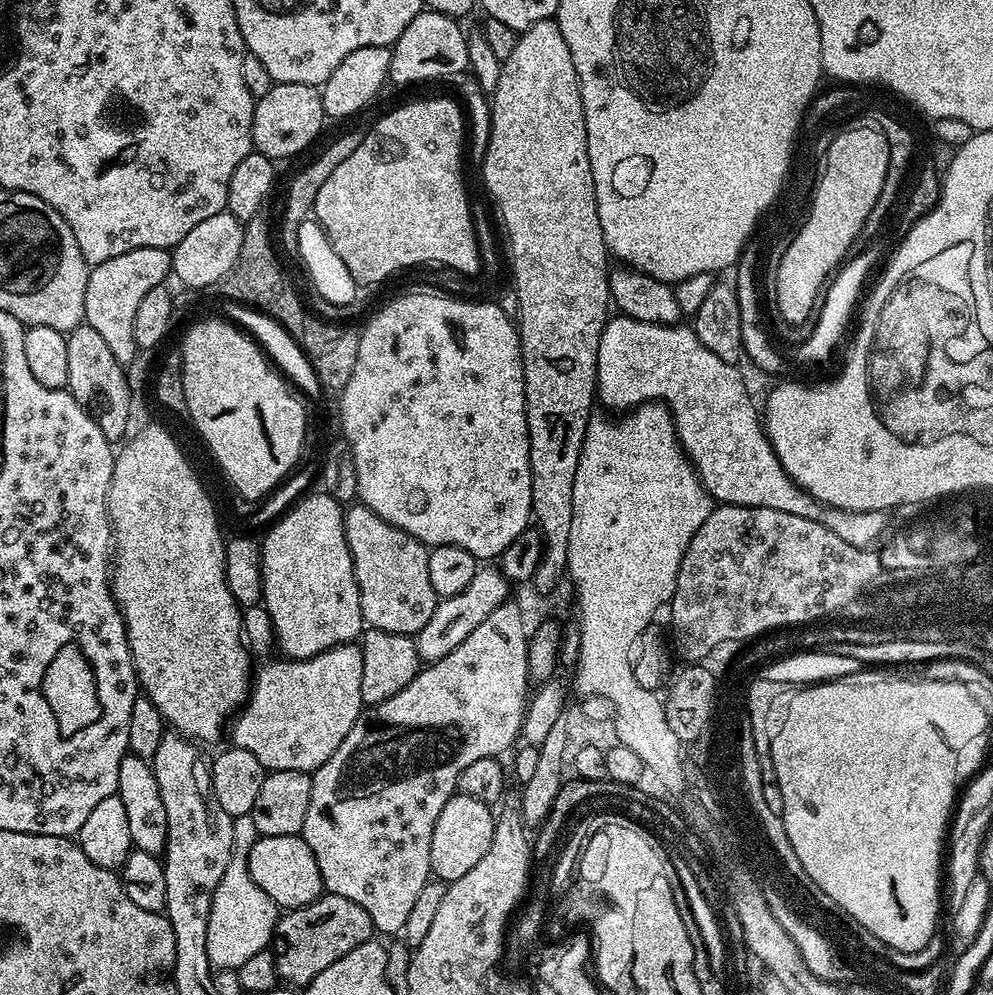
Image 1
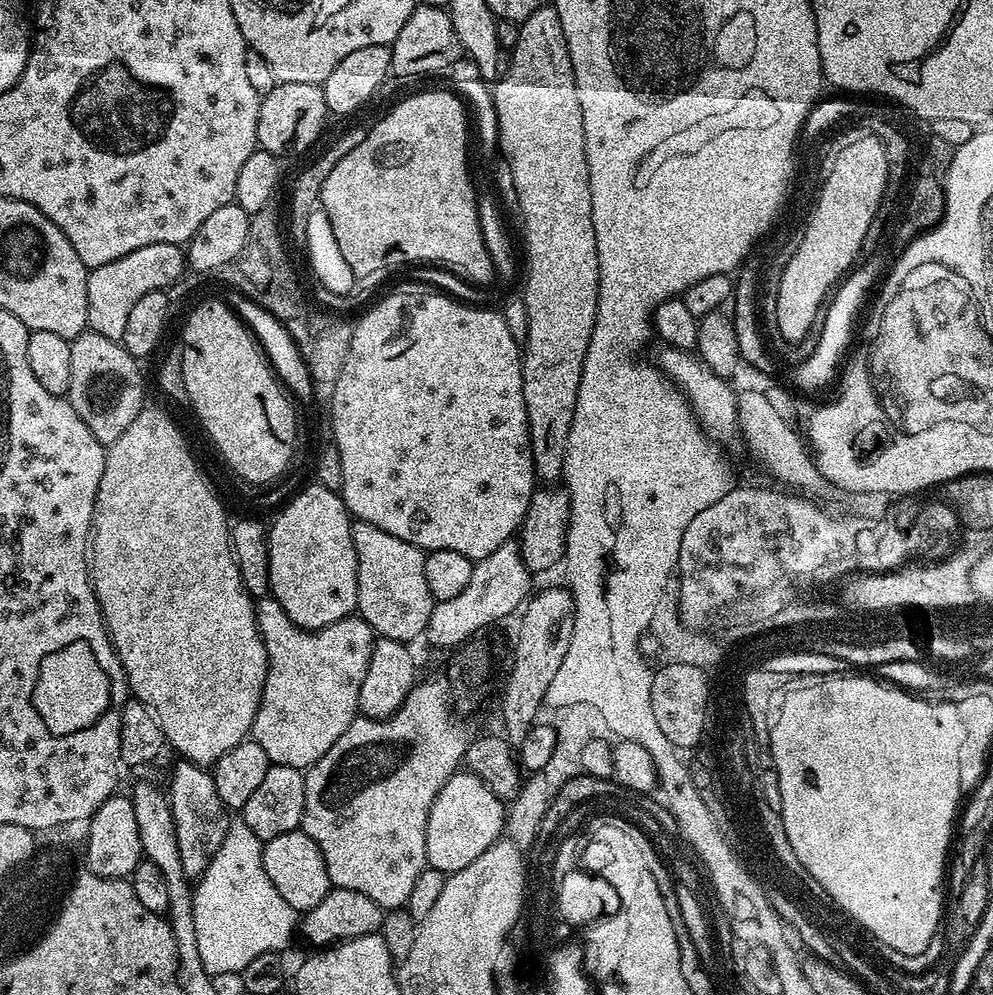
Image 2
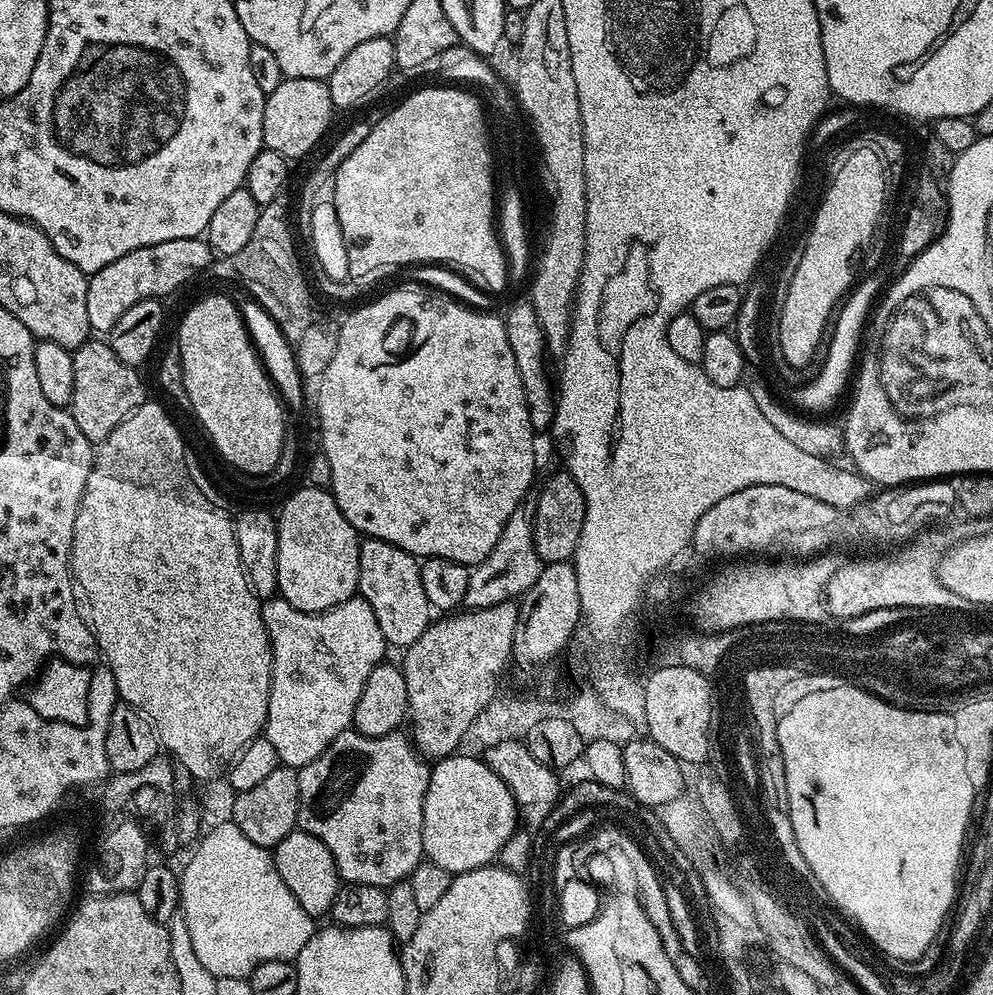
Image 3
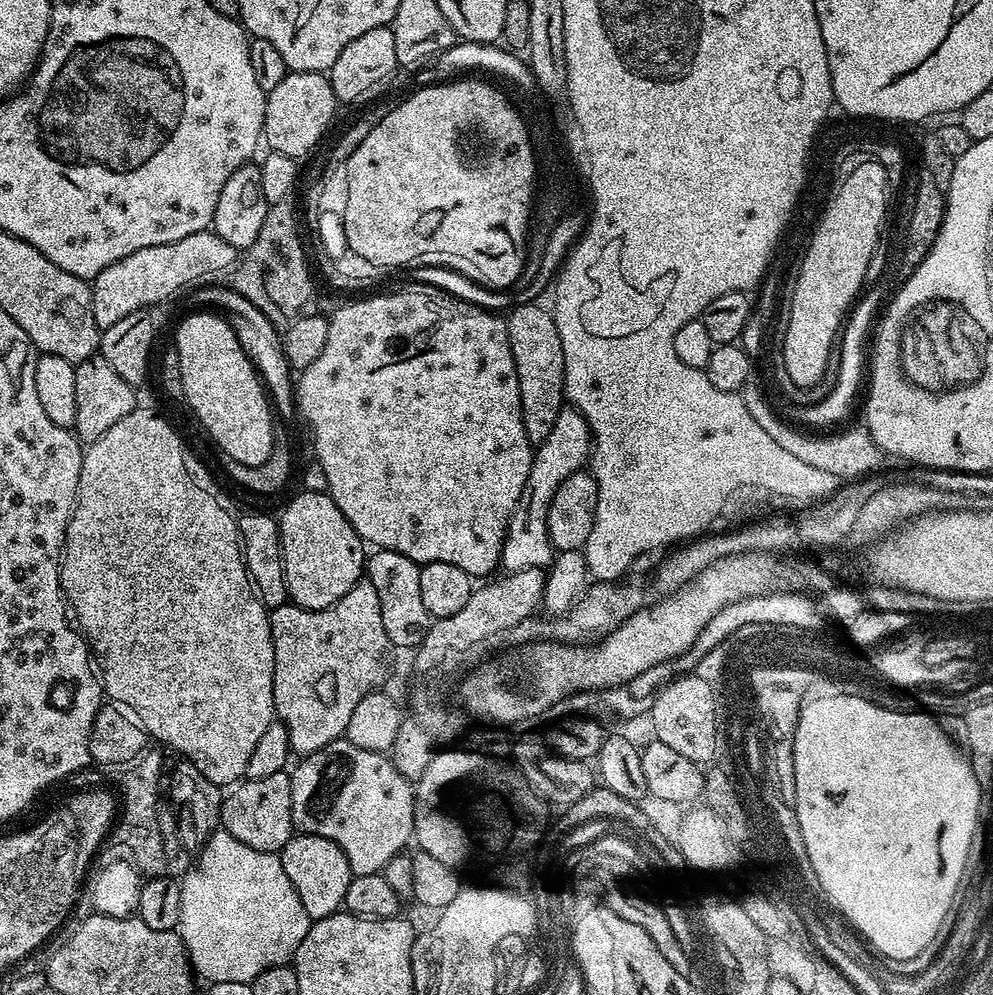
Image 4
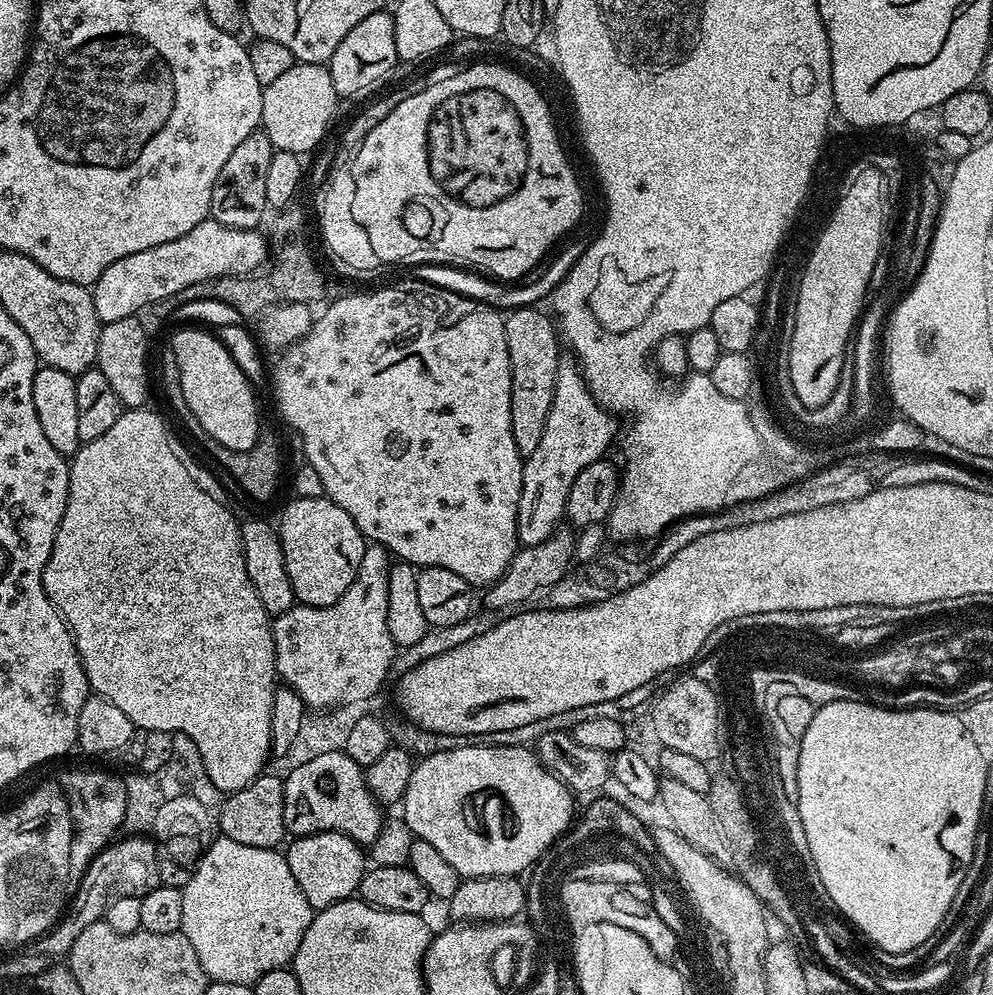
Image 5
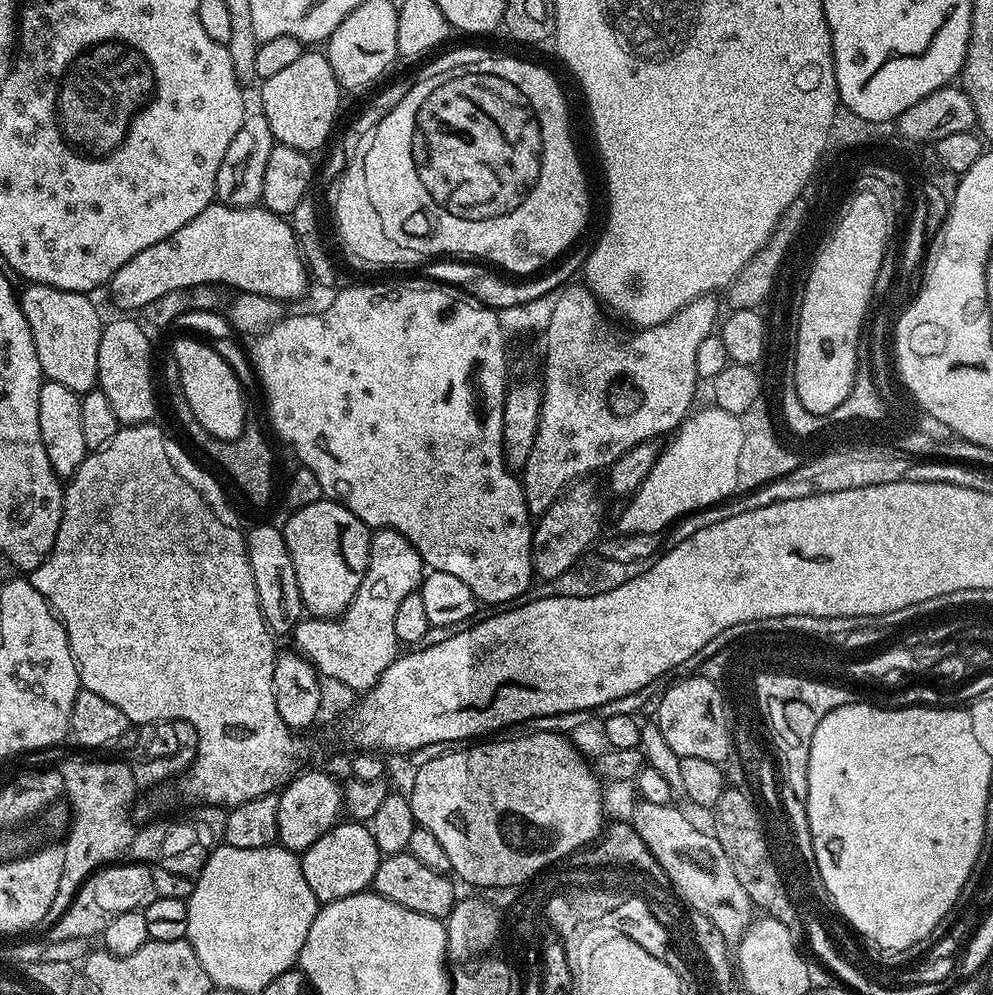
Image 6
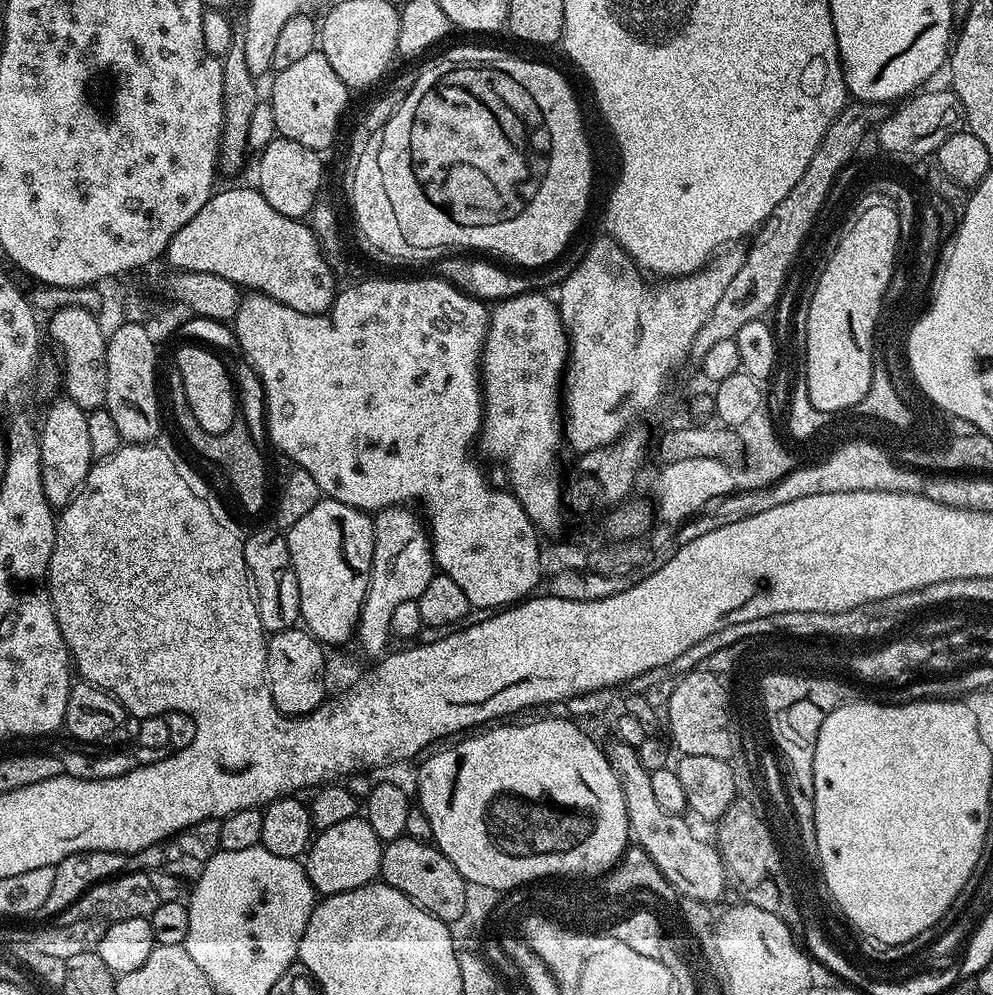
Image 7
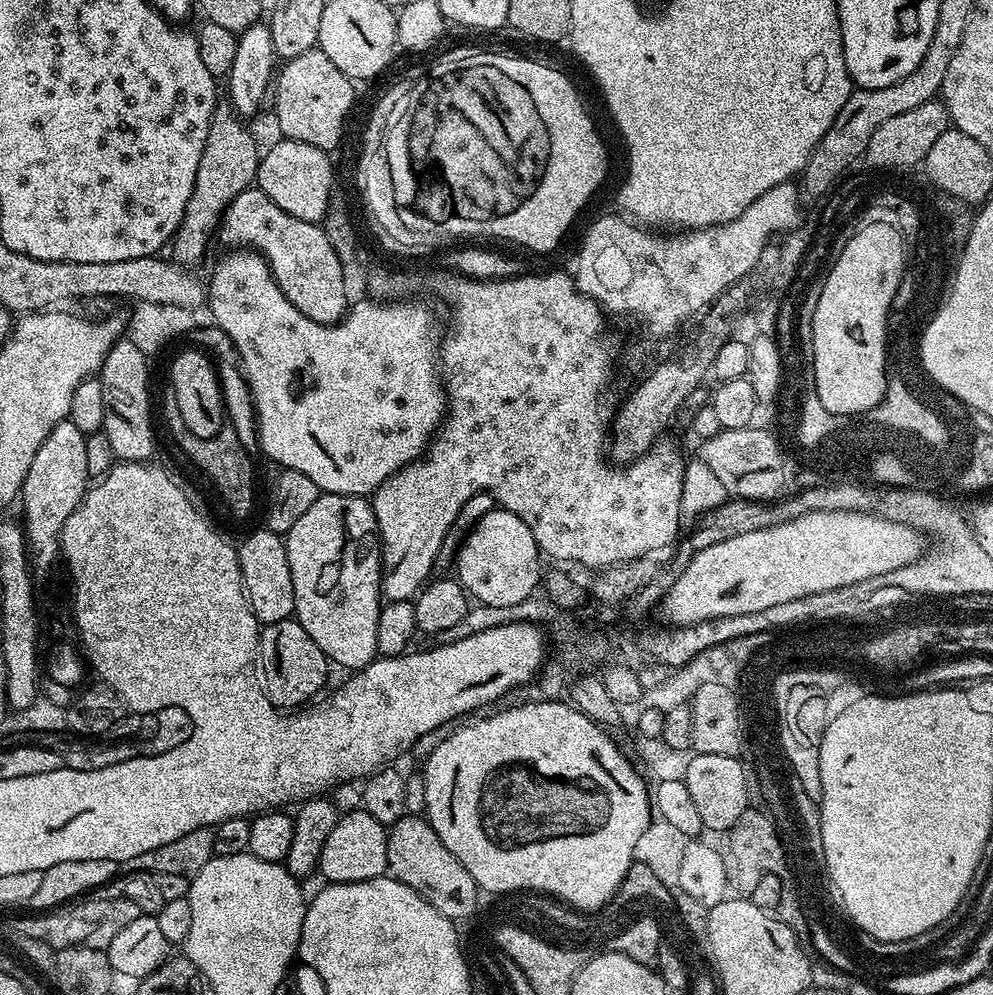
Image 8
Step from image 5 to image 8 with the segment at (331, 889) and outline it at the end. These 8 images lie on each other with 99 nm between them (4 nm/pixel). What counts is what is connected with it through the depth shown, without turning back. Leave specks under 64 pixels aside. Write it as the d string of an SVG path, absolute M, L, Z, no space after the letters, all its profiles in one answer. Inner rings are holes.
M363 810L343 813L334 830L330 830L326 846L322 846L318 872L330 884L362 882L385 875L388 872L388 828Z

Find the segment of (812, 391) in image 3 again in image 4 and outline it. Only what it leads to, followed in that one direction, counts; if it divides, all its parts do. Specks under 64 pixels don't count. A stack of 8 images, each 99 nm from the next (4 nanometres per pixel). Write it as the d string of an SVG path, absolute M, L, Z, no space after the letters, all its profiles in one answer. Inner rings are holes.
M866 292L861 295L861 298L851 309L840 336L840 343L838 346L840 366L837 373L835 386L830 391L830 393L828 393L827 396L825 396L824 399L820 400L818 403L805 403L797 405L794 408L796 409L794 412L795 415L793 418L790 418L793 425L802 428L806 428L804 426L814 426L816 428L822 428L818 430L826 430L837 427L834 425L840 423L849 416L859 388L861 391L864 375L866 372L866 348L864 352L864 344L866 342L868 332L872 326L874 316L878 308L881 308L883 305L883 302L884 301L881 300L881 298L878 297L878 295L875 293Z

